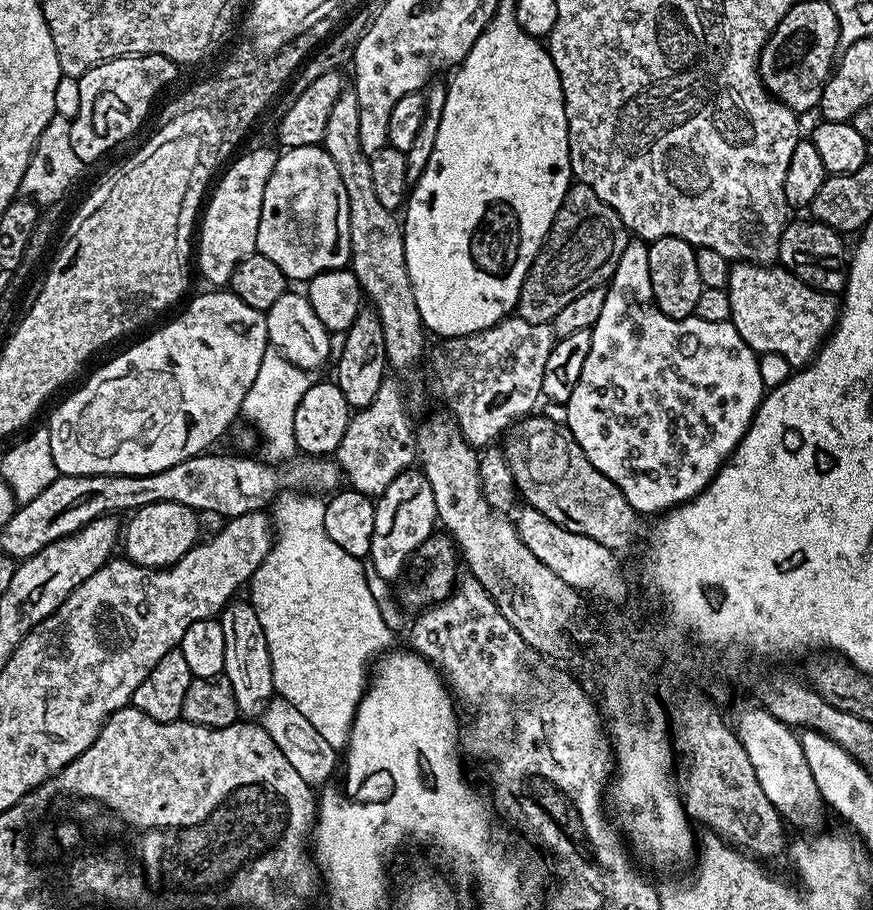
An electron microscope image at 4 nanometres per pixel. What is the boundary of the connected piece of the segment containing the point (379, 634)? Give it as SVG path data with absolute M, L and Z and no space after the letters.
M288 490L276 497L270 508L274 521L272 548L251 578L250 602L256 607L262 630L266 630L275 695L296 706L299 713L310 720L314 729L334 749L340 750L347 745L348 737L352 734L356 708L366 691L364 667L368 660L375 661L381 654L387 653L393 644L392 632L368 585L369 573L366 568L364 573L360 565L363 564L361 557L346 554L346 550L342 550L342 546L338 546L338 542L326 534L324 506L325 501L316 494Z

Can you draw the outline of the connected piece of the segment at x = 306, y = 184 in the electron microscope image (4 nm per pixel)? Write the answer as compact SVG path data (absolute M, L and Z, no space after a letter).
M323 146L290 148L277 155L274 174L270 174L266 194L262 194L256 251L270 258L270 262L274 262L274 266L292 282L307 282L323 272L349 267L352 259L350 202L346 198L346 186L342 186L342 178L338 178L338 166Z

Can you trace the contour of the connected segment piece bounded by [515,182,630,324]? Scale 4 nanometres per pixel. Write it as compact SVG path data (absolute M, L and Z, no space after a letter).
M579 182L573 183L562 198L562 206L550 226L548 237L544 239L544 245L540 247L539 254L534 258L522 282L515 311L531 324L549 323L558 314L558 310L564 309L574 298L586 294L586 290L607 285L618 266L618 258L622 258L622 250L626 250L629 239L630 233L614 209L606 206L606 202L602 202L602 198L598 198L598 194L594 194L590 186Z

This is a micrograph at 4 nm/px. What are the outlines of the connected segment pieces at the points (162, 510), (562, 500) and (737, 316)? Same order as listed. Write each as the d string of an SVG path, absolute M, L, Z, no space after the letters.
M154 502L131 513L132 521L122 532L122 552L133 564L143 568L169 568L201 539L201 517L190 506L178 502Z
M529 414L516 421L503 437L502 451L516 480L516 491L527 507L538 510L566 526L574 534L586 534L613 550L628 548L640 536L641 513L626 502L622 490L606 474L599 472L578 446L572 431L548 416Z
M733 263L726 291L730 298L730 322L744 341L758 354L782 354L794 370L808 367L840 316L841 301L835 295L814 290L782 266Z

